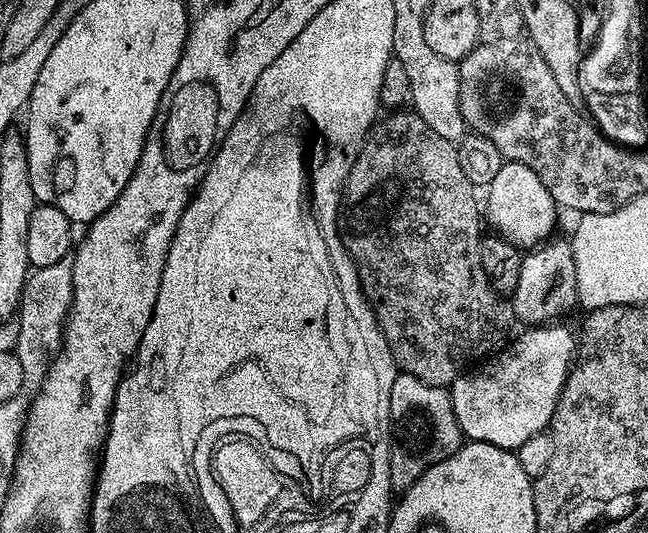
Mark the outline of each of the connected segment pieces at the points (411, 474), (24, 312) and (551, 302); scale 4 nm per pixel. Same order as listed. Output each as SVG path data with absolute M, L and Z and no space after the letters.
M400 372L390 386L390 418L392 419L392 453L390 482L397 493L403 494L431 464L453 459L460 448L462 433L447 387L439 388Z
M71 257L51 266L33 269L24 284L16 316L16 347L25 379L43 379L63 344L64 326L73 300L73 262Z
M549 239L524 256L522 274L518 274L518 286L510 294L512 309L516 311L517 321L521 325L550 324L564 318L572 307L577 307L578 278L574 270L572 245L567 239L556 239Z

